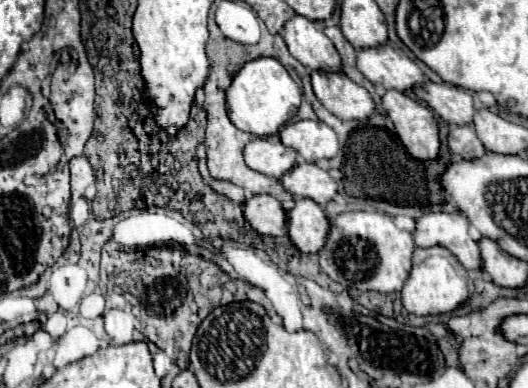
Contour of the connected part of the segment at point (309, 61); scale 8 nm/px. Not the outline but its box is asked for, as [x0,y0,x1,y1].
[281,16,341,72]

